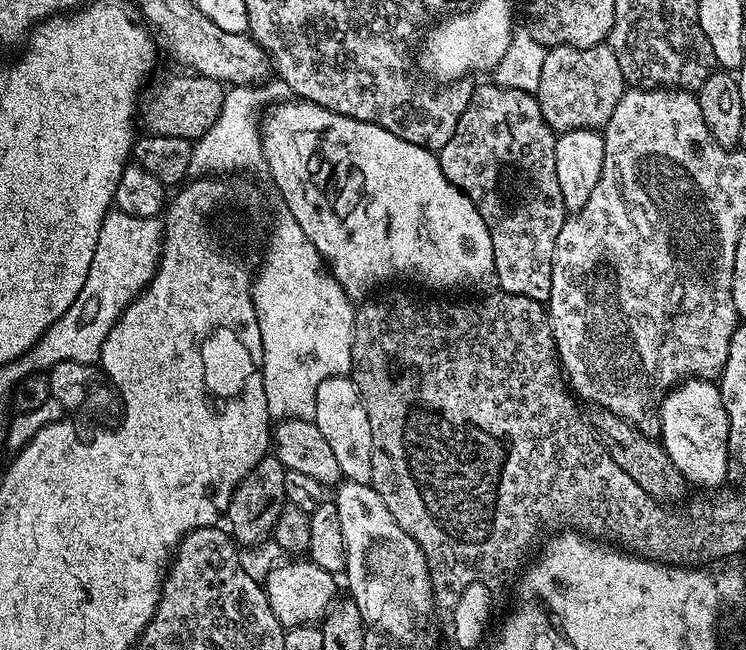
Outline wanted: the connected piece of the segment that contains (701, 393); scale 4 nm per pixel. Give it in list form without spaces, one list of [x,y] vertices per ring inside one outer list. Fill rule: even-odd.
[[[692,378],[676,394],[676,421],[673,422],[668,437],[663,437],[664,448],[689,485],[701,484],[704,488],[719,489],[728,476],[728,464],[730,465],[728,415],[719,387],[715,383]]]

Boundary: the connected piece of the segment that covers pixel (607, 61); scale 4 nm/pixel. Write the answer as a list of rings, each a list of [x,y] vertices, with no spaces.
[[[607,43],[595,44],[592,48],[571,48],[570,45],[563,44],[545,51],[542,62],[542,82],[538,82],[538,90],[534,95],[542,110],[542,118],[553,132],[559,134],[575,128],[603,129],[614,114],[614,106],[618,106],[625,90],[626,81],[622,78],[618,58],[614,58],[614,50],[609,48]]]

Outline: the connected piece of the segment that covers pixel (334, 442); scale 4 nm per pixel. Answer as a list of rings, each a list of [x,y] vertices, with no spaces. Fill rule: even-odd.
[[[335,376],[322,382],[322,386],[318,386],[314,422],[318,430],[322,430],[322,438],[330,442],[330,450],[334,450],[334,458],[338,461],[341,477],[354,484],[371,484],[370,418],[366,418],[366,406],[362,402],[359,390],[356,389],[356,383],[348,376]]]

